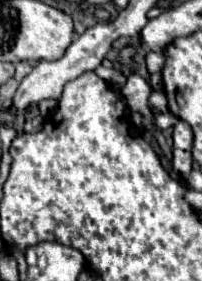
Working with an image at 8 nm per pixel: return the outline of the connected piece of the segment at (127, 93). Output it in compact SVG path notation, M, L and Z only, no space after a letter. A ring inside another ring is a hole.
M131 73L127 77L127 83L125 87L121 89L121 97L125 99L125 103L129 105L131 111L137 111L137 113L143 113L145 119L153 121L153 113L151 109L147 109L147 97L151 95L151 85L145 83L145 79L137 73Z

